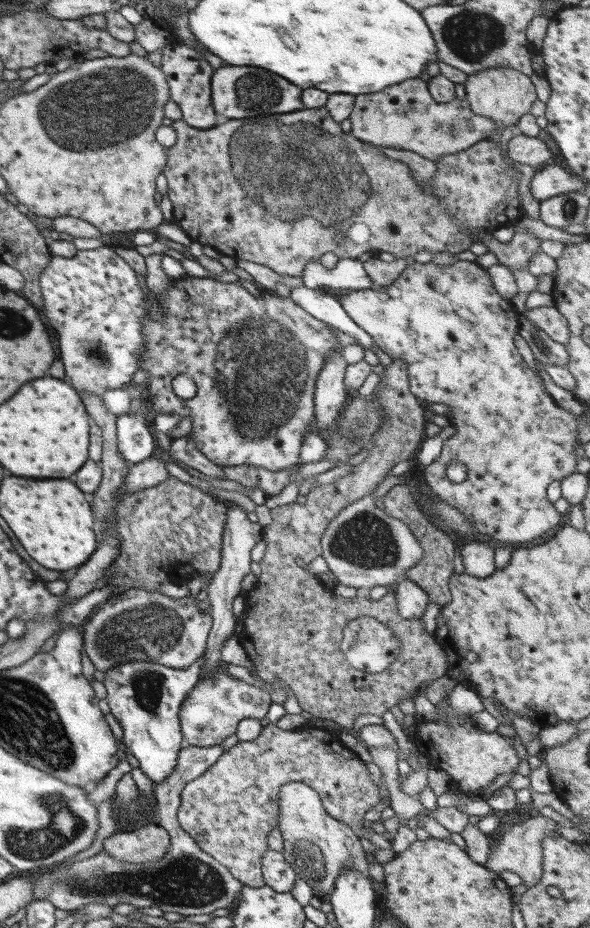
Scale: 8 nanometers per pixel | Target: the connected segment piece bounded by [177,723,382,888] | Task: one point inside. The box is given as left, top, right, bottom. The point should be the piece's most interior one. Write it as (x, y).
(229, 810)

